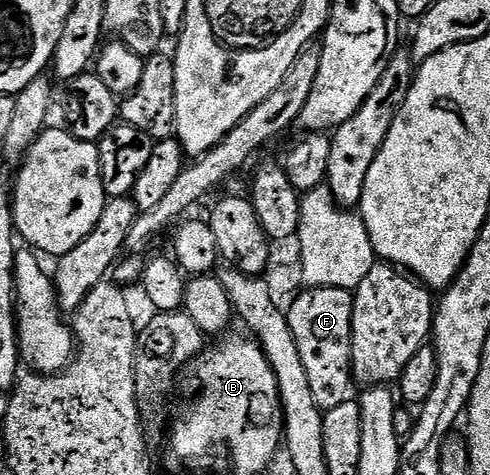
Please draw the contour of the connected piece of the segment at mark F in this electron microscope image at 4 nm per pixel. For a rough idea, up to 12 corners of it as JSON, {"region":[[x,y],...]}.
{"region":[[302,289],[287,317],[324,412],[354,401],[353,294]]}

